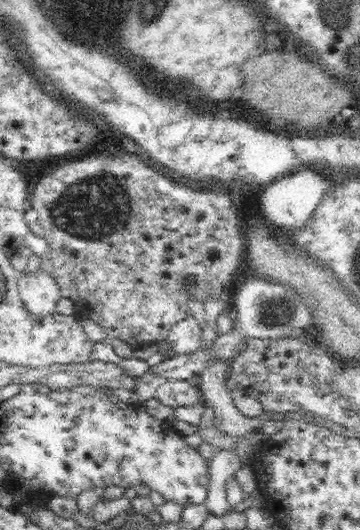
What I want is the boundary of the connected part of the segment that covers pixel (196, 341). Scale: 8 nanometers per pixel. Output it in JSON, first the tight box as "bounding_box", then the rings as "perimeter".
{"bounding_box":[164,314,202,356],"perimeter":[[[189,314],[171,327],[164,345],[179,356],[196,352],[200,349],[202,331],[199,321]]]}

